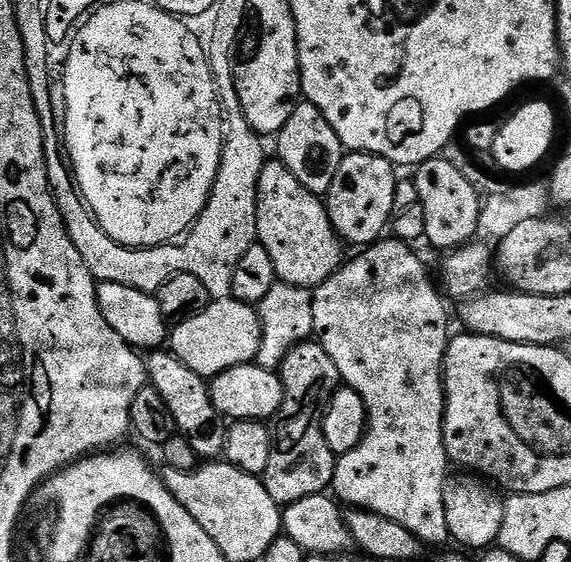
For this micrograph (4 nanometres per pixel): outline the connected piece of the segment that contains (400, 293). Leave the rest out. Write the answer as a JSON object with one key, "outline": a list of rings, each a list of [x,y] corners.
{"outline":[[[382,240],[379,242],[374,242],[372,246],[366,246],[360,251],[361,254],[358,258],[353,258],[344,263],[340,270],[337,270],[330,276],[330,278],[325,281],[321,286],[316,287],[312,291],[313,296],[313,334],[319,339],[321,347],[327,352],[327,356],[331,356],[331,360],[335,360],[335,368],[339,368],[341,373],[341,381],[344,385],[350,386],[355,392],[359,392],[359,396],[363,400],[363,404],[367,408],[367,414],[369,416],[369,425],[363,436],[363,440],[359,445],[356,446],[351,452],[340,455],[337,459],[337,467],[335,468],[335,476],[333,477],[332,489],[336,490],[365,490],[365,502],[363,502],[364,509],[372,510],[374,514],[379,516],[387,516],[391,520],[395,520],[399,524],[403,524],[403,528],[407,528],[411,532],[415,532],[417,537],[421,539],[422,543],[428,544],[429,542],[433,546],[441,546],[444,542],[448,543],[450,541],[449,536],[449,525],[447,524],[447,516],[445,515],[445,483],[447,481],[447,475],[451,470],[451,463],[449,461],[449,453],[445,450],[445,353],[449,347],[449,339],[451,337],[451,331],[449,331],[449,310],[445,307],[446,299],[443,297],[442,291],[439,289],[437,291],[437,286],[435,283],[429,279],[429,270],[427,267],[421,263],[421,258],[416,254],[414,247],[407,242],[398,242],[396,240]]]}

